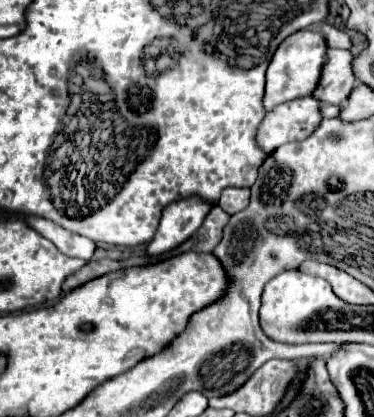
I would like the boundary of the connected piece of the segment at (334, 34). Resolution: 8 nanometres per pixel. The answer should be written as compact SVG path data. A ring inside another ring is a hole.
M320 24L318 30L320 30L324 36L328 36L328 46L330 46L330 48L346 48L346 50L352 48L352 40L350 40L350 36L348 36L344 30L334 28L334 26L330 26L330 24Z

